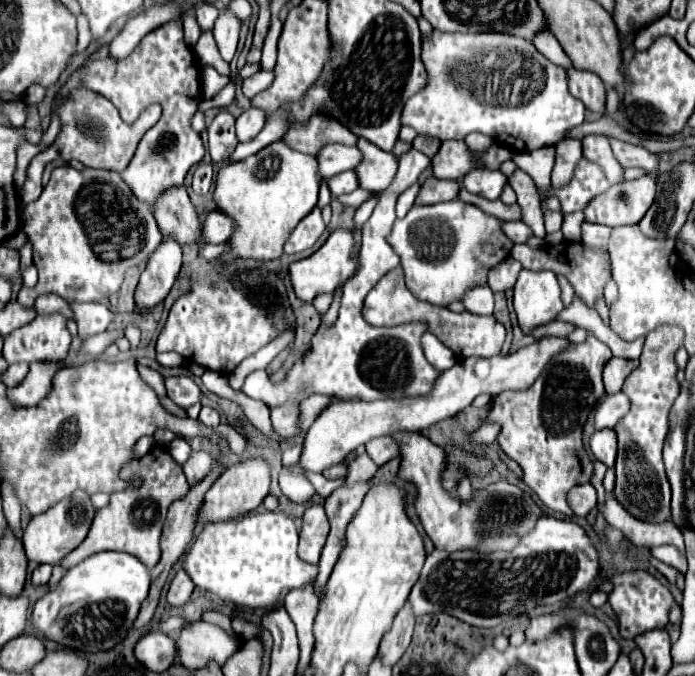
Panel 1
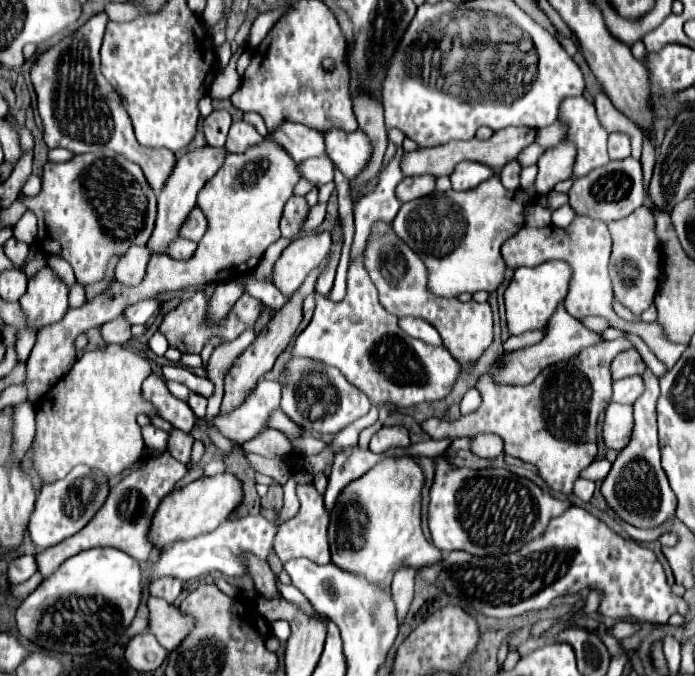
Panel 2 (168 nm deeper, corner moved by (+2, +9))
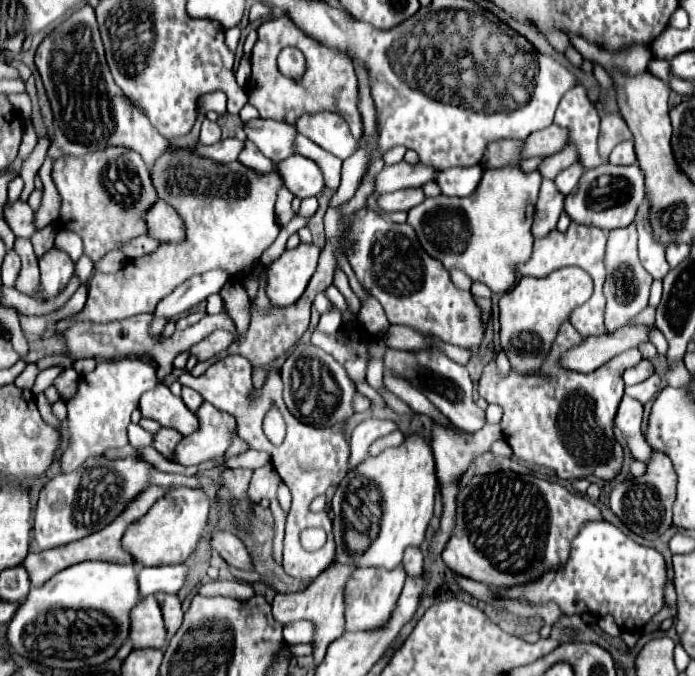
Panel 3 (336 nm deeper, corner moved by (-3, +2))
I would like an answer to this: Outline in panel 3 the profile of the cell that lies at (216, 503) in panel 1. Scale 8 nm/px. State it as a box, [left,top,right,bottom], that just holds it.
[122,487,210,567]

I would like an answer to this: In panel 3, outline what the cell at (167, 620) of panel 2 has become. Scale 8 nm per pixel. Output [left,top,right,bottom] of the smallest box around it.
[130,595,168,649]

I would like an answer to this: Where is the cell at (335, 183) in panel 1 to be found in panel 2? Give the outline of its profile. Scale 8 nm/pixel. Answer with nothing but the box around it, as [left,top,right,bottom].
[297,156,333,188]

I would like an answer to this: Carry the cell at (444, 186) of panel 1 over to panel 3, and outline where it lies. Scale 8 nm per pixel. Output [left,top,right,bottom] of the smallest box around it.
[378,189,424,211]

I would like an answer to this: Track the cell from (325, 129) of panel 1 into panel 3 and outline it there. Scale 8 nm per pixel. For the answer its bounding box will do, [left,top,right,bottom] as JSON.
[246,15,362,139]

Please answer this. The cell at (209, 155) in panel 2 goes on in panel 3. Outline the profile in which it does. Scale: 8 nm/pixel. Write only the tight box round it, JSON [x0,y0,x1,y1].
[194,137,244,163]

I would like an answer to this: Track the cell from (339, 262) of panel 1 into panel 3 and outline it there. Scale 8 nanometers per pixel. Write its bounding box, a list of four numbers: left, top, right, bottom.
[266,243,320,307]

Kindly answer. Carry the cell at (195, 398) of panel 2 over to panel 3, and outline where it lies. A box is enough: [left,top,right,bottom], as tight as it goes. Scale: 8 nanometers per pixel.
[182,387,204,411]

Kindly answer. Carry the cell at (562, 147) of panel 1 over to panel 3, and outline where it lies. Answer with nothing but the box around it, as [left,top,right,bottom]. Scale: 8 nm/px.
[408,167,540,293]

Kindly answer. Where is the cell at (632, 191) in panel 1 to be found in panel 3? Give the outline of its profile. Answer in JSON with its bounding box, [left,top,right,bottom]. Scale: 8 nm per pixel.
[564,163,646,231]

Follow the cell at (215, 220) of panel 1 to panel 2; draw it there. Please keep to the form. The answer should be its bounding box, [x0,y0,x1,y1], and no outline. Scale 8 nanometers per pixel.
[181,208,207,242]

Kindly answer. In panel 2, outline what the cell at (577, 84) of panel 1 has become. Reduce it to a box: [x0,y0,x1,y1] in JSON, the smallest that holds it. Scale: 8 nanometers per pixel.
[595,92,643,160]

